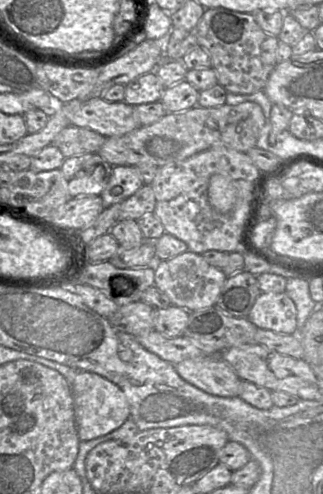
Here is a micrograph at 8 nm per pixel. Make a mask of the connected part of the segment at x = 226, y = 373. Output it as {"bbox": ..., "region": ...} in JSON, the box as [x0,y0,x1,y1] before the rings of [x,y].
{"bbox":[175,357,241,396],"region":[[[221,357],[186,359],[175,365],[176,372],[188,383],[216,396],[239,395],[241,379]]]}

